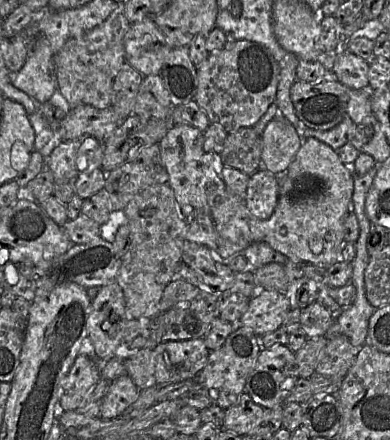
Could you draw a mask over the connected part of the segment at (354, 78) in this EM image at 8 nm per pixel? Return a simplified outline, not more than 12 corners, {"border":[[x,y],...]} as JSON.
{"border":[[337,55],[331,75],[349,89],[369,89],[369,61]]}

